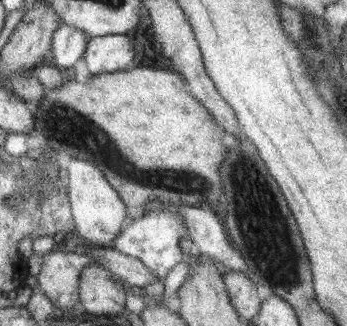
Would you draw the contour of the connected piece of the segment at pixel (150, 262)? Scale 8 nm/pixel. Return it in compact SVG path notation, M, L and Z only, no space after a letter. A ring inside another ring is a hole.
M165 206L165 212L147 212L147 216L141 216L139 220L135 220L131 226L127 226L115 244L115 250L139 258L141 262L145 262L145 266L149 270L153 270L157 276L161 276L155 284L149 284L143 290L145 298L155 298L161 300L165 294L165 276L169 272L173 272L177 268L179 262L185 260L185 256L181 254L181 240L187 240L187 224L183 222L183 216L179 216L179 206Z

